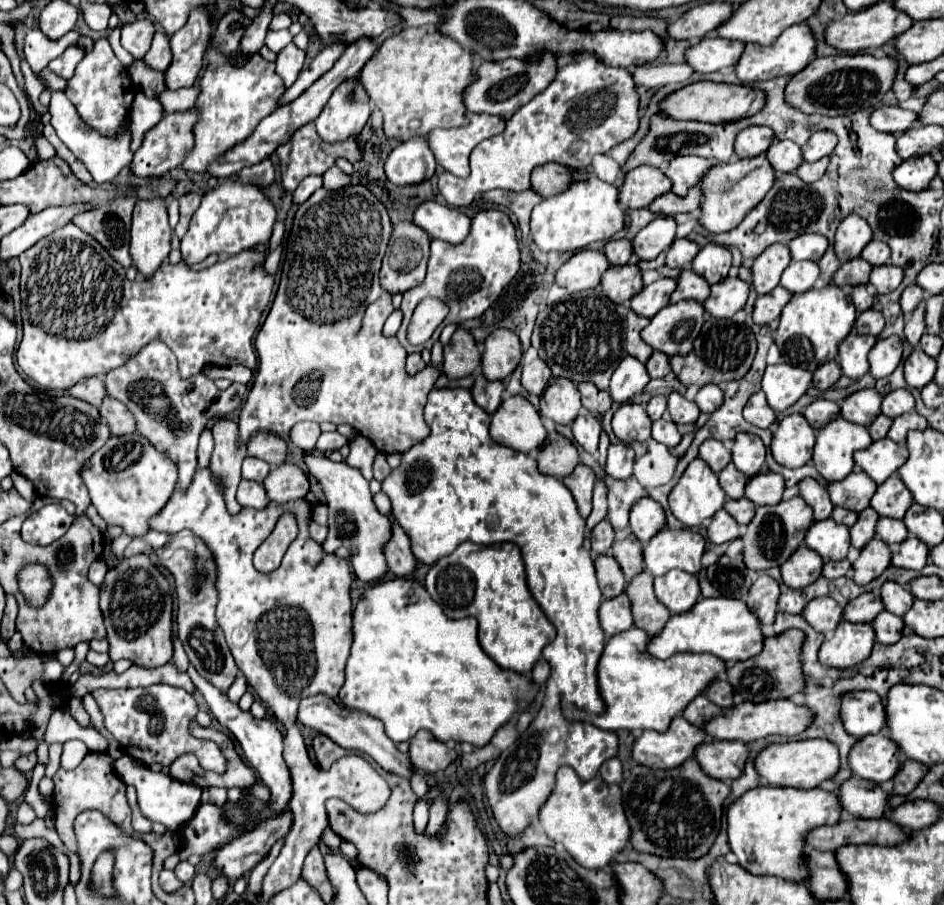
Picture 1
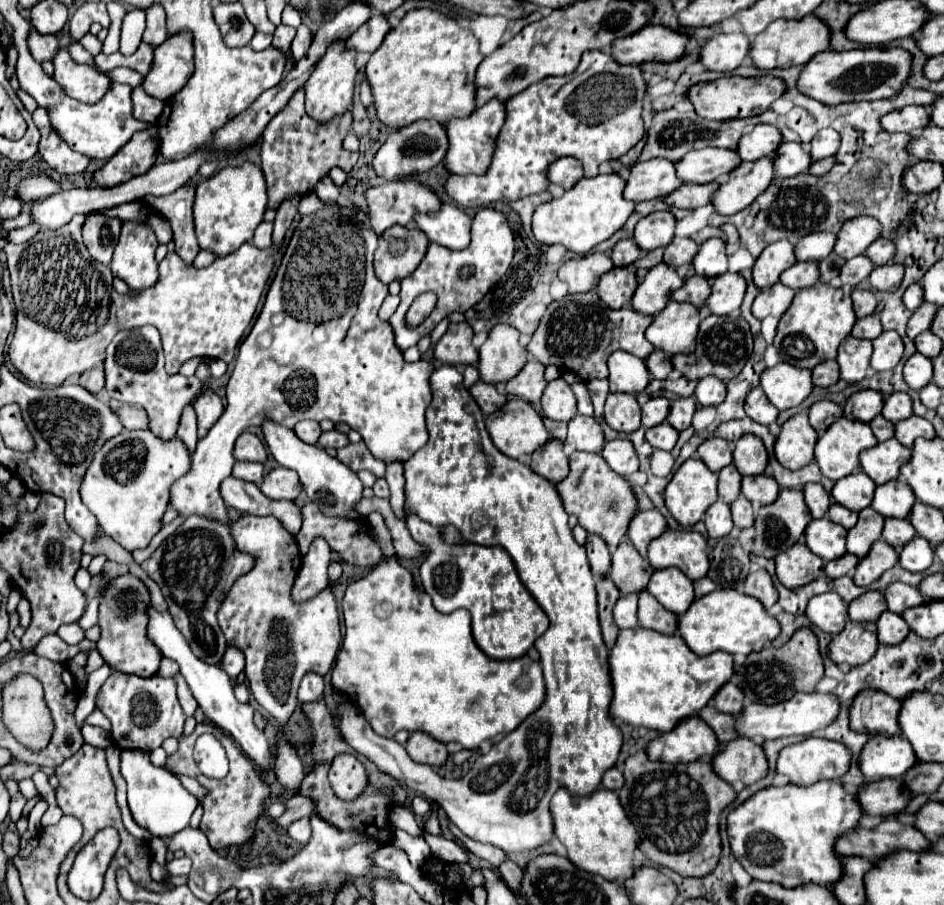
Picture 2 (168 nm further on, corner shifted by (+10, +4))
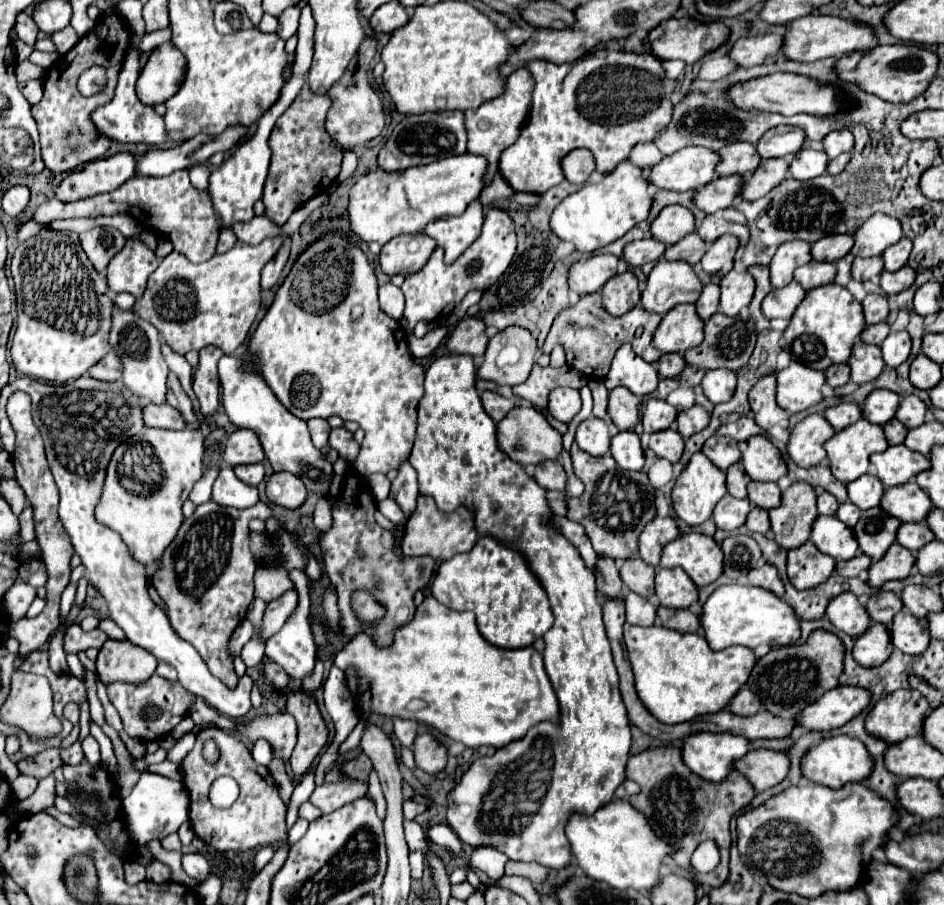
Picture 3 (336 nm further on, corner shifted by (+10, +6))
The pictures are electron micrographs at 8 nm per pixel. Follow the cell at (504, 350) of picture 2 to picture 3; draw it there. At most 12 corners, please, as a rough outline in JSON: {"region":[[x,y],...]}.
{"region":[[506,327],[488,341],[478,375],[518,385],[534,367],[536,339]]}

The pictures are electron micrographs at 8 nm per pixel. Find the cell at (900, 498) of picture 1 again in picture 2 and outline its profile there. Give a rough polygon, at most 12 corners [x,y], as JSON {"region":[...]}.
{"region":[[902,479],[876,487],[872,509],[908,519],[916,495]]}

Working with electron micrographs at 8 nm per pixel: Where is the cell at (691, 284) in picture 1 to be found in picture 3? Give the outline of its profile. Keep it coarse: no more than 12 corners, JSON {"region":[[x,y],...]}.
{"region":[[714,283],[702,287],[696,313],[706,321],[718,311],[720,287]]}

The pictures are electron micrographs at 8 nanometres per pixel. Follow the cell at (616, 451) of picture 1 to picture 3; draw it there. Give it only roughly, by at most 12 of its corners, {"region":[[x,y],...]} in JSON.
{"region":[[634,431],[612,437],[610,453],[626,471],[644,467],[644,451]]}

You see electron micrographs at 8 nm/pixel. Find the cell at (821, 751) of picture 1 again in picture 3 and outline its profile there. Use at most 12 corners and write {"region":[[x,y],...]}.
{"region":[[822,739],[800,759],[812,783],[866,779],[872,757],[860,739]]}

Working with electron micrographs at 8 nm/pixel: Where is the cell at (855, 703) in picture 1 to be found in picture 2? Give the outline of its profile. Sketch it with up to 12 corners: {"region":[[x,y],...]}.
{"region":[[862,691],[850,711],[850,729],[900,735],[902,701]]}

